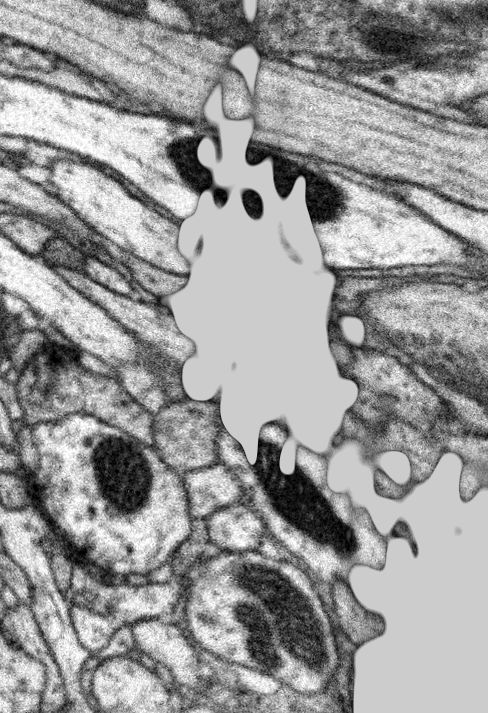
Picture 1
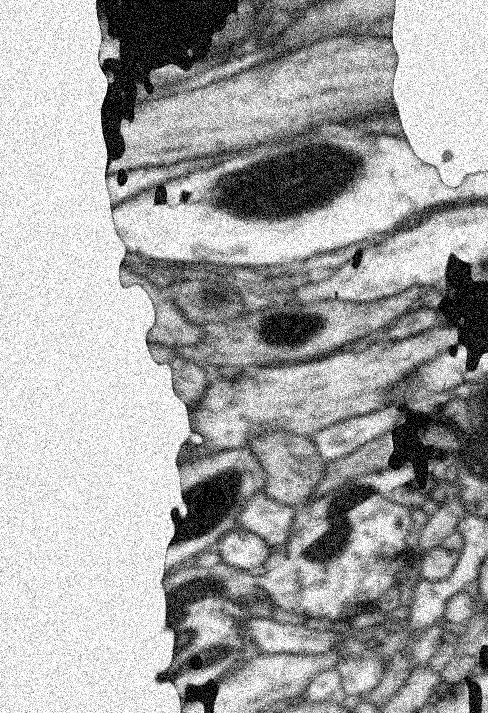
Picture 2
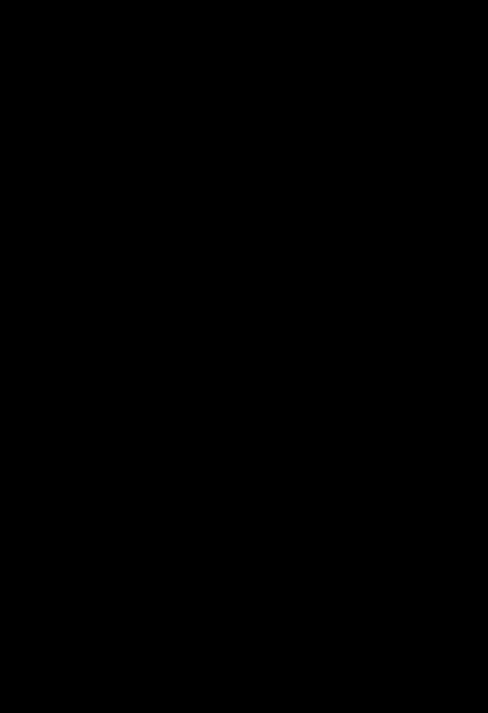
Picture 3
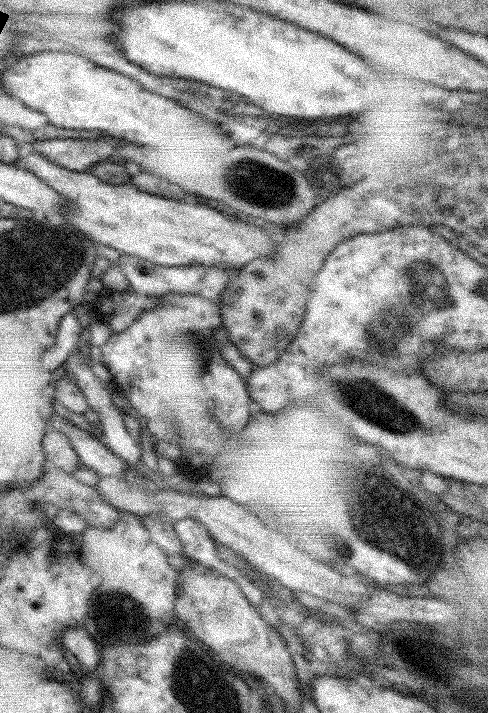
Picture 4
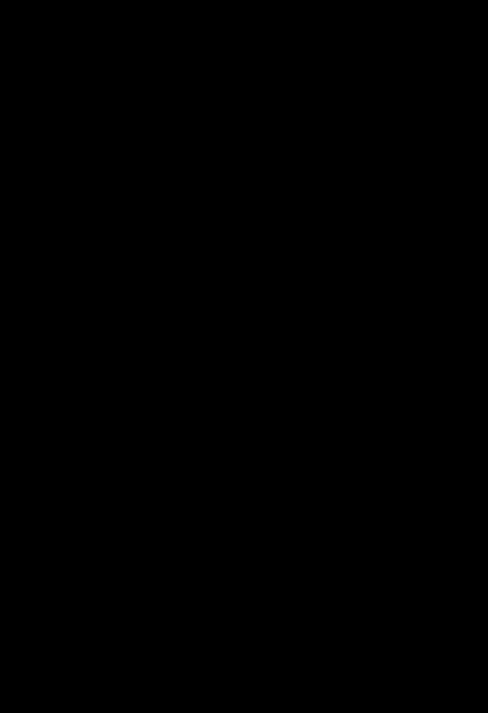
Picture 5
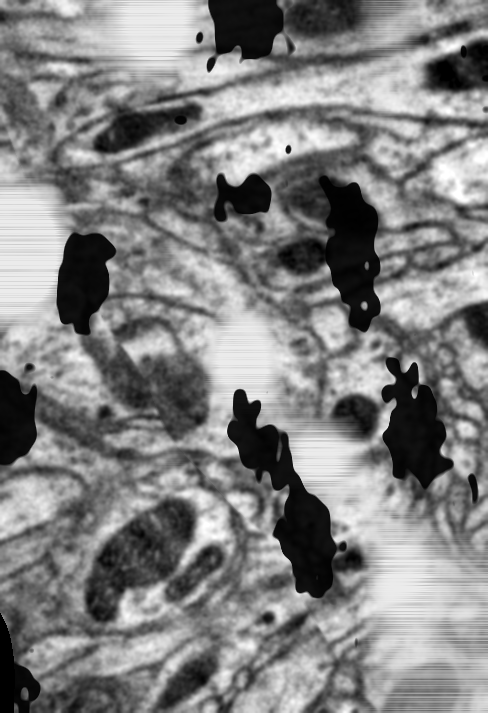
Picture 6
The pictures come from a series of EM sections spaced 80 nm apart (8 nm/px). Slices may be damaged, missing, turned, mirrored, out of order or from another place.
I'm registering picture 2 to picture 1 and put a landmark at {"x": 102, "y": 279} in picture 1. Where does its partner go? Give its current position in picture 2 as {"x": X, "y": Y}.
{"x": 420, "y": 329}

